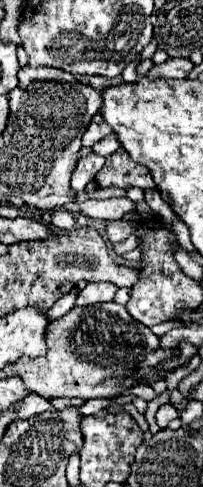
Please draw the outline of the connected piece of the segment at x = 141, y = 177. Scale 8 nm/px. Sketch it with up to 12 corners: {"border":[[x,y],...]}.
{"border":[[126,149],[106,157],[96,175],[100,187],[154,189],[150,169]]}

